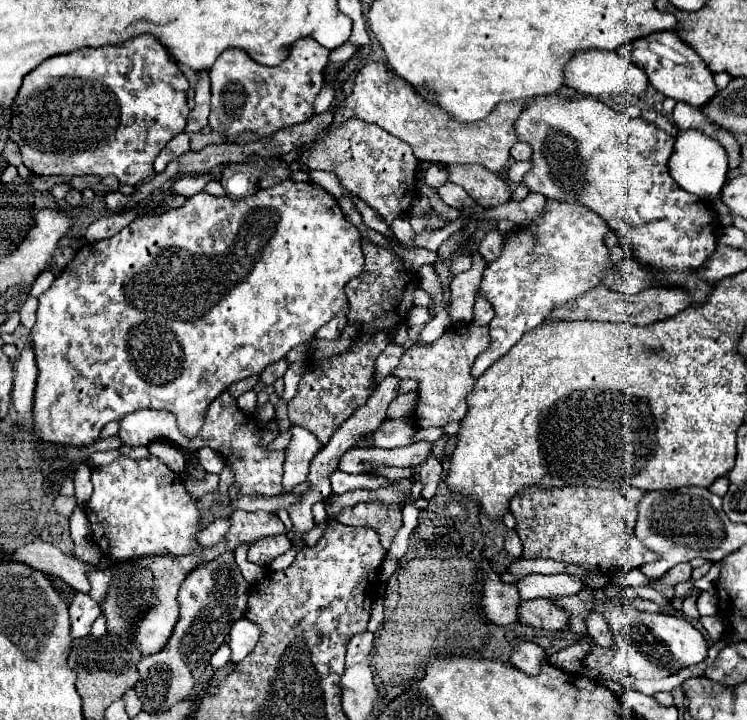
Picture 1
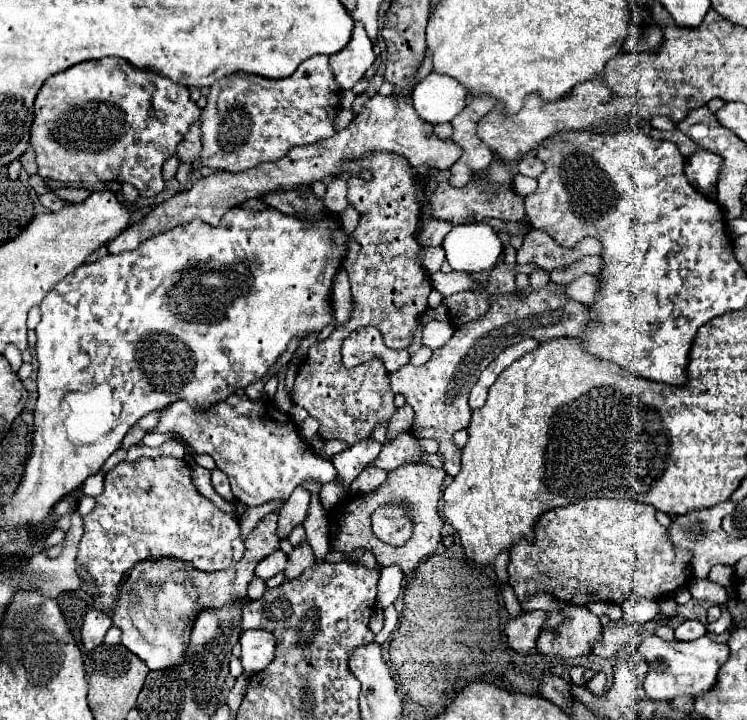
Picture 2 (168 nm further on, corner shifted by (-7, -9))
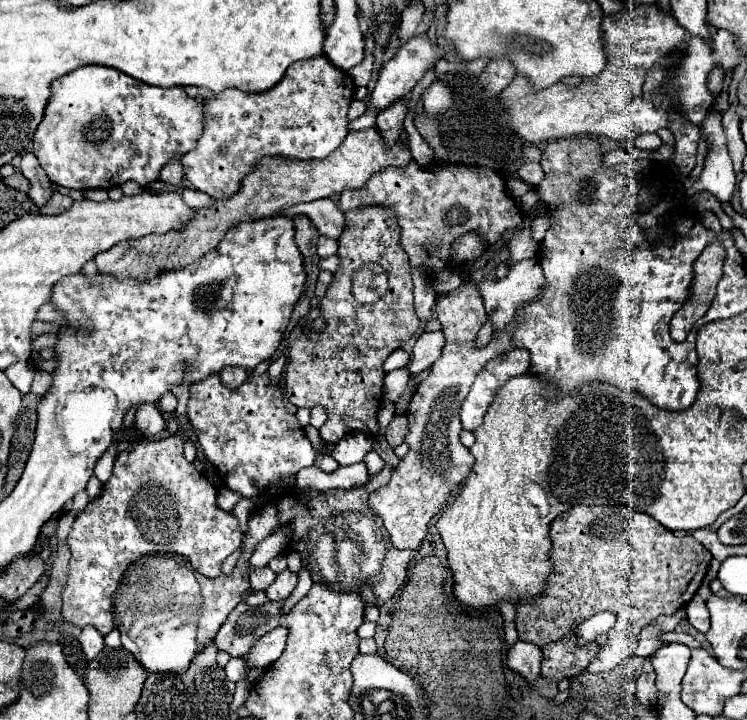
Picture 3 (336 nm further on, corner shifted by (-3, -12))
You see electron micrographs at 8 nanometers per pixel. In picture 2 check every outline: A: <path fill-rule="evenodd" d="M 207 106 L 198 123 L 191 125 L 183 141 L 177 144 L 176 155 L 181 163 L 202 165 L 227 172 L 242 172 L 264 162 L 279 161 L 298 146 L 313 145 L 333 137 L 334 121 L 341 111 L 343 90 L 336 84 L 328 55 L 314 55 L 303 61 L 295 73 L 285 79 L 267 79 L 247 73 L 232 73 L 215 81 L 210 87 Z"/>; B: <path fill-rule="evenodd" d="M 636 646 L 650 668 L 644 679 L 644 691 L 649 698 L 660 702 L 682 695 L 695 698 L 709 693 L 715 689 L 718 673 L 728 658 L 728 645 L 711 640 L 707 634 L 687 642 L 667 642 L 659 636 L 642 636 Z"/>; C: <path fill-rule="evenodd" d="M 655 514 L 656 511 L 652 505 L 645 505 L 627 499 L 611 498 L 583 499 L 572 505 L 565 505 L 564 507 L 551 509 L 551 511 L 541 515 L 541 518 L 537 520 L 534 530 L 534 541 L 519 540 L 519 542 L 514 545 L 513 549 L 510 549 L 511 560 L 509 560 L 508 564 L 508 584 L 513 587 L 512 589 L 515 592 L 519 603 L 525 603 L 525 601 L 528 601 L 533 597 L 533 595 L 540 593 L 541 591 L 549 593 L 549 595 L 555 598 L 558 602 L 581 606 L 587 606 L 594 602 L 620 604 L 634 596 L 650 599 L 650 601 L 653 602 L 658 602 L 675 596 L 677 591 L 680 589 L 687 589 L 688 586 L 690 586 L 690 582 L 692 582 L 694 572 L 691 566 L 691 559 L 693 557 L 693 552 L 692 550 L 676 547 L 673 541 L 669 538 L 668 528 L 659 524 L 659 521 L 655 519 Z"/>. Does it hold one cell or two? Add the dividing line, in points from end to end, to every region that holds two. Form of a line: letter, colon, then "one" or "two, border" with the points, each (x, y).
A: two, border (198, 122), (201, 143), (198, 162)
B: one
C: one

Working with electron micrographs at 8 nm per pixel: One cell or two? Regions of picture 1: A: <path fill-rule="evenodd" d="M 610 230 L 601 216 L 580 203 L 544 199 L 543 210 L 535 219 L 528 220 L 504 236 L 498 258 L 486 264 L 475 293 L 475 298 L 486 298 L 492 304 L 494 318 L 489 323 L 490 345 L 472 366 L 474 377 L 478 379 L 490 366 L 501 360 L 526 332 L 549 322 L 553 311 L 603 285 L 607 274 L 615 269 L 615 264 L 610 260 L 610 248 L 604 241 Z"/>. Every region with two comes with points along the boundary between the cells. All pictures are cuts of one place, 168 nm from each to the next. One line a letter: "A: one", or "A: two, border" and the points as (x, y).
A: one

